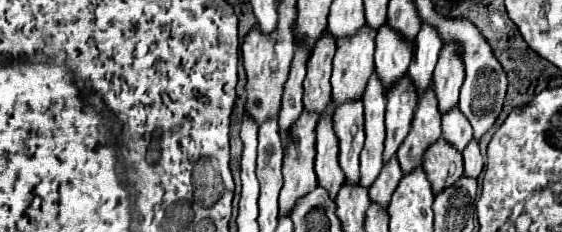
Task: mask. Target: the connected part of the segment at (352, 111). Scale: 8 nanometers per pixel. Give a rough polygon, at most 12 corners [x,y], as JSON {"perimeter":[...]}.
{"perimeter":[[362,102],[336,108],[338,162],[346,182],[360,180],[364,144]]}

